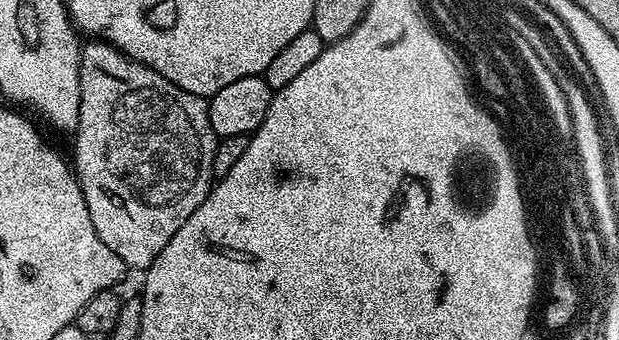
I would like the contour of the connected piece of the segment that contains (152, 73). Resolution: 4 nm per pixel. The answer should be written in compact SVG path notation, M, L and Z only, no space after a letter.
M90 40L90 42L81 47L82 59L80 60L80 120L78 129L73 131L74 138L74 158L72 157L72 169L78 175L78 183L84 192L84 200L88 204L88 216L92 216L92 224L96 228L96 236L124 260L124 264L131 271L139 270L145 272L150 269L156 256L164 252L164 244L180 232L180 224L200 208L202 201L206 199L210 192L212 179L214 178L214 148L216 145L216 135L212 124L210 123L210 111L208 109L207 99L196 96L192 92L184 92L176 84L172 84L160 72L148 68L142 62L129 58L122 51L117 50L111 42L101 40Z

